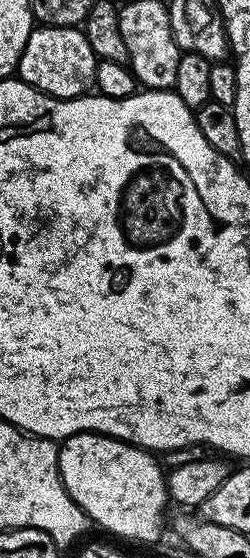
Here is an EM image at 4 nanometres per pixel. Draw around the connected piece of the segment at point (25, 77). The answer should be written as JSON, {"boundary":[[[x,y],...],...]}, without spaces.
{"boundary":[[[40,25],[33,28],[30,39],[26,39],[26,47],[20,56],[18,77],[19,80],[33,85],[42,93],[49,93],[52,97],[82,97],[93,88],[97,60],[90,43],[79,28]]]}

